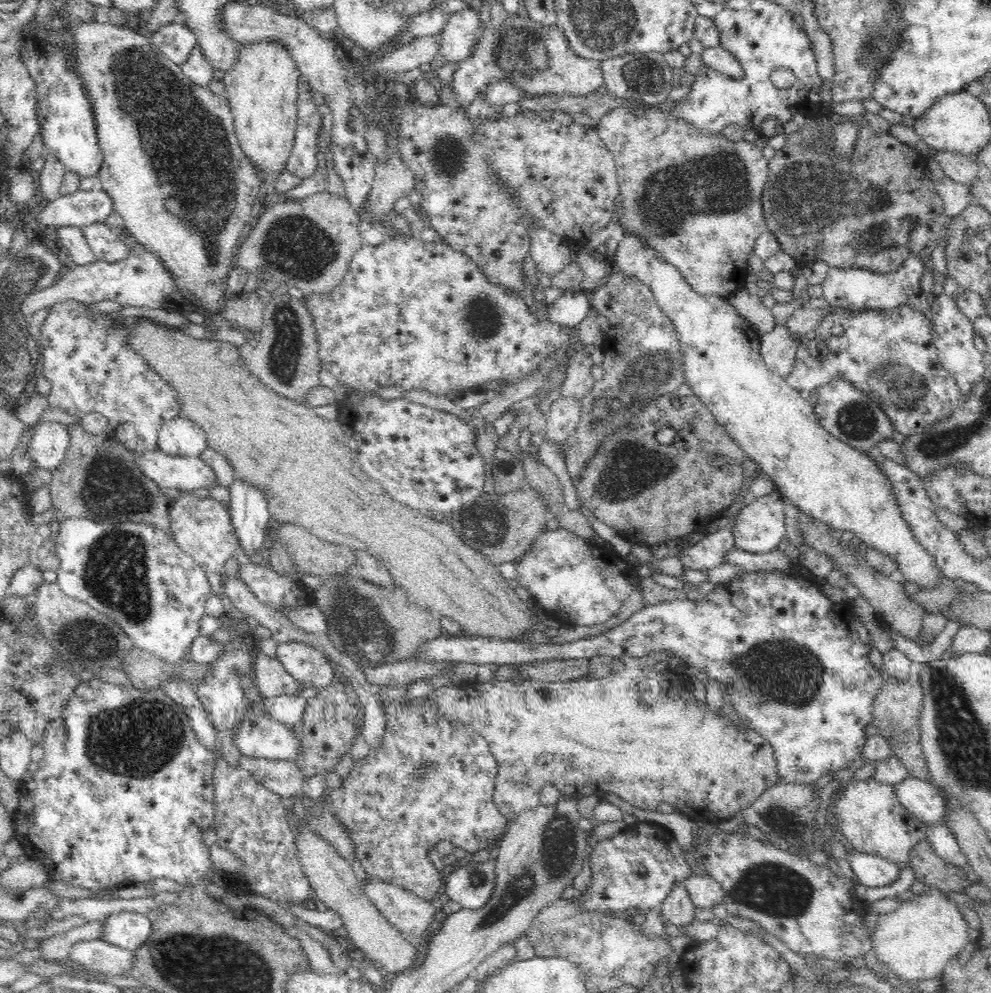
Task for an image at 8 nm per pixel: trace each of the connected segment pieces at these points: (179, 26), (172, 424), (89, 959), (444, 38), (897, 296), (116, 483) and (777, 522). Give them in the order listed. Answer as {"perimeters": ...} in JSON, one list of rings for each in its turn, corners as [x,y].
{"perimeters":[[[[179,20],[160,26],[152,38],[161,53],[179,65],[188,60],[192,48],[197,44],[197,36]]],[[[182,417],[164,421],[158,432],[159,450],[170,456],[199,456],[207,445],[206,431]]],[[[104,940],[81,941],[72,946],[68,958],[107,976],[122,976],[132,970],[134,953]]],[[[465,7],[451,14],[440,30],[440,48],[434,58],[448,63],[460,63],[470,56],[481,29],[477,7]]],[[[910,256],[894,272],[876,273],[868,269],[852,267],[829,267],[828,274],[821,282],[823,298],[832,307],[860,310],[892,309],[903,306],[910,298],[922,294],[920,289],[920,278],[924,274],[924,261],[920,256]]],[[[80,422],[68,426],[70,433],[70,446],[67,454],[58,468],[52,470],[53,475],[48,486],[51,494],[52,506],[56,510],[54,519],[63,521],[65,518],[84,517],[95,519],[96,521],[108,521],[111,523],[148,523],[170,535],[171,520],[169,510],[172,501],[172,493],[163,491],[156,482],[150,480],[144,471],[136,465],[136,451],[129,449],[116,436],[110,436],[108,433],[102,435],[89,434],[84,431]]],[[[777,489],[760,498],[750,497],[730,524],[735,548],[752,554],[776,549],[786,534],[784,501]]]]}

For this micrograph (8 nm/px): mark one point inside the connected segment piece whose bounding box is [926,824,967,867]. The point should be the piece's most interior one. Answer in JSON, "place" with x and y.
{"place":[946,845]}

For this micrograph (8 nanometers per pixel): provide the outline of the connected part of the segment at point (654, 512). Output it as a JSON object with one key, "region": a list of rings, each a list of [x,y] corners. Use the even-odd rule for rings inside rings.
{"region":[[[674,392],[656,398],[656,406],[650,408],[650,404],[647,404],[625,426],[608,432],[598,446],[598,451],[584,468],[580,480],[574,483],[577,495],[598,520],[615,529],[632,545],[658,545],[668,538],[678,538],[685,542],[692,532],[705,533],[714,517],[723,514],[734,502],[744,482],[742,466],[747,457],[743,448],[718,424],[712,411],[694,394],[678,396]],[[663,426],[670,426],[676,431],[672,446],[660,446],[660,442],[654,438],[654,434]],[[714,454],[726,456],[724,468],[710,468],[710,456]]]}

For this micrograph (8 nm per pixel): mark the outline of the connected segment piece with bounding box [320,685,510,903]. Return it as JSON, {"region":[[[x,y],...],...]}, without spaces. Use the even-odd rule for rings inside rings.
{"region":[[[402,685],[379,686],[377,694],[382,698],[386,712],[384,740],[382,740],[379,747],[371,749],[368,756],[354,762],[352,770],[347,775],[341,777],[342,786],[340,788],[329,788],[324,783],[325,789],[320,800],[323,802],[325,810],[331,812],[350,830],[352,840],[356,845],[357,860],[361,862],[369,877],[383,880],[388,884],[397,884],[424,900],[438,903],[437,899],[439,895],[445,890],[444,877],[443,873],[438,871],[432,861],[430,861],[430,856],[428,855],[430,852],[428,850],[434,848],[434,846],[436,847],[438,842],[448,840],[455,848],[462,848],[471,853],[480,851],[485,849],[490,842],[496,842],[501,838],[504,832],[506,832],[510,821],[498,811],[498,807],[496,807],[494,801],[496,758],[492,756],[490,747],[486,744],[486,739],[466,725],[456,724],[452,720],[447,720],[442,711],[436,710],[436,707],[434,707],[428,697],[418,698],[414,704],[407,702],[407,692],[406,688],[403,688]]]}

